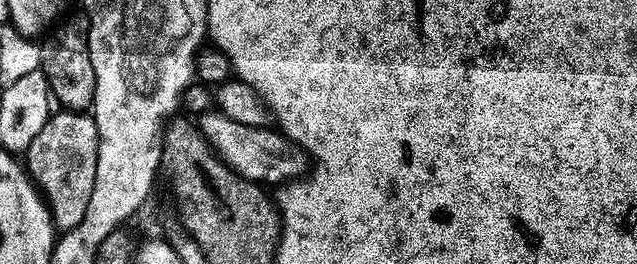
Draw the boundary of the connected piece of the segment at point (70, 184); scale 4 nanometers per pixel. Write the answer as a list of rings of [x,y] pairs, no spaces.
[[[86,111],[55,112],[26,149],[24,168],[49,207],[55,230],[75,229],[85,222],[88,199],[96,183],[97,158],[98,128],[93,116]]]

